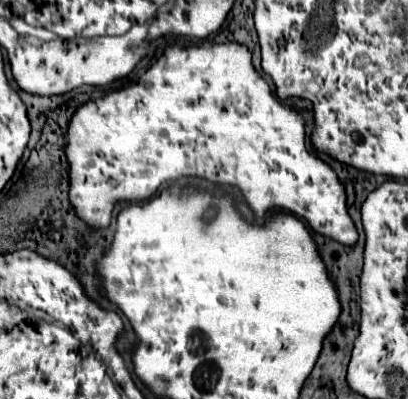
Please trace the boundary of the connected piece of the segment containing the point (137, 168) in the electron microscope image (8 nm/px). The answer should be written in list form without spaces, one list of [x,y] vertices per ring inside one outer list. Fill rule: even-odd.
[[[202,41],[201,44],[193,44],[185,46],[183,49],[180,45],[169,47],[163,57],[157,59],[157,63],[153,63],[149,67],[149,71],[139,79],[139,81],[122,86],[113,90],[107,97],[97,99],[97,101],[89,101],[83,107],[77,109],[77,113],[73,115],[71,123],[69,123],[69,131],[67,131],[67,161],[69,161],[69,175],[71,175],[71,191],[69,197],[73,201],[73,205],[77,207],[77,213],[83,221],[87,221],[87,225],[91,227],[107,227],[109,225],[109,217],[113,211],[113,205],[117,201],[141,201],[141,199],[149,199],[155,189],[167,181],[167,179],[179,179],[183,175],[199,175],[205,179],[211,179],[215,183],[221,185],[231,185],[237,187],[245,201],[249,203],[249,207],[257,213],[257,217],[261,217],[263,213],[267,213],[269,209],[283,209],[289,213],[295,213],[303,219],[307,219],[307,223],[321,235],[327,235],[343,245],[355,245],[359,239],[359,233],[347,213],[345,207],[345,189],[339,183],[335,171],[323,163],[319,157],[315,157],[313,153],[307,151],[305,147],[305,121],[299,109],[295,109],[289,101],[279,101],[277,97],[271,95],[267,81],[263,81],[263,77],[255,71],[253,63],[251,63],[251,53],[247,51],[247,47],[239,45],[239,43],[223,43],[213,44],[208,41]]]

